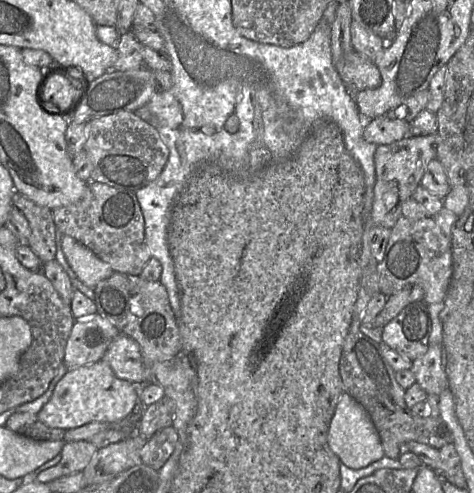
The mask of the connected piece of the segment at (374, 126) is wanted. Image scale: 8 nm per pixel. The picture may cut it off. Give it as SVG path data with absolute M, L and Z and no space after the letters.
M382 115L365 120L363 137L368 142L381 145L401 140L410 132L409 121Z

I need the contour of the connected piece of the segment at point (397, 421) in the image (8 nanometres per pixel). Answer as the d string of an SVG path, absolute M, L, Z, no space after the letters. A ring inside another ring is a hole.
M365 230L359 256L361 277L358 297L350 329L343 345L339 371L344 392L353 397L368 412L380 436L385 455L392 459L398 459L402 454L402 446L407 442L416 441L440 449L445 445L453 444L453 436L440 416L422 418L411 413L405 403L405 390L397 382L396 372L386 360L379 343L362 331L366 306L370 299L380 292L378 262L378 257L371 252L370 236Z

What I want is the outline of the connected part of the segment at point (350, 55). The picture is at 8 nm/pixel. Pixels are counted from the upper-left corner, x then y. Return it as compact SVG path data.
M355 50L344 53L340 59L336 59L334 65L349 91L373 89L381 84L377 66Z

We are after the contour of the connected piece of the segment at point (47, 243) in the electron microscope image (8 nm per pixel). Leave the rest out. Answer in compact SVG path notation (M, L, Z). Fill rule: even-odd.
M14 192L13 206L18 208L29 222L31 230L28 246L39 257L41 263L56 259L56 226L53 210L40 206L25 195Z

